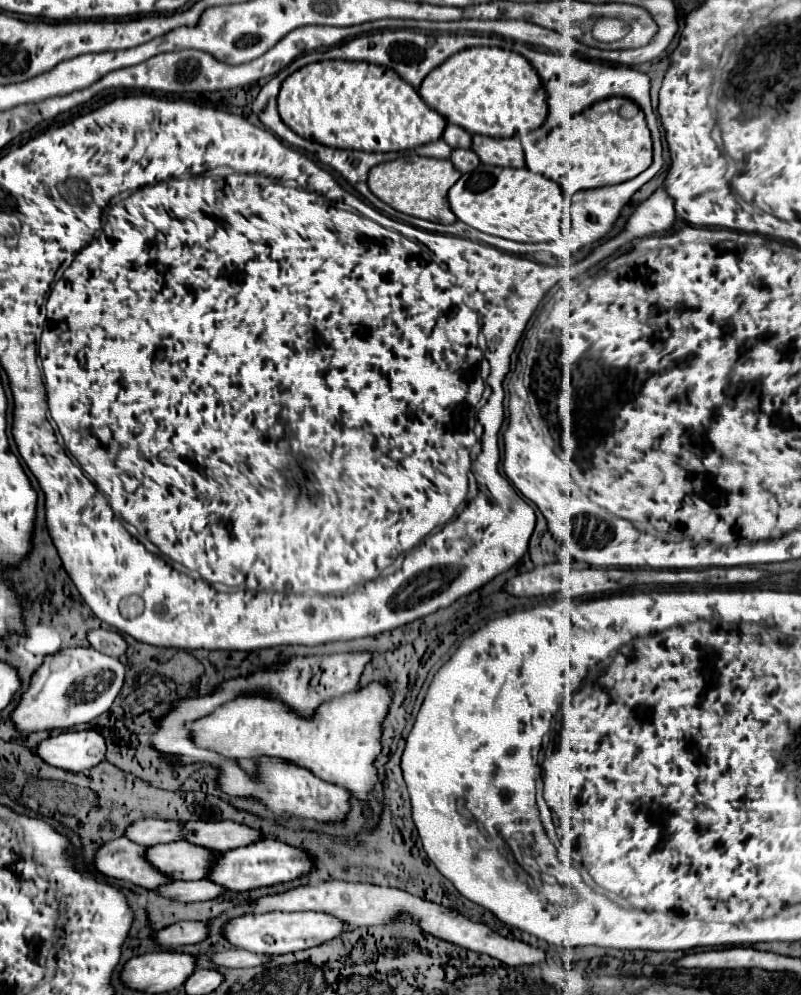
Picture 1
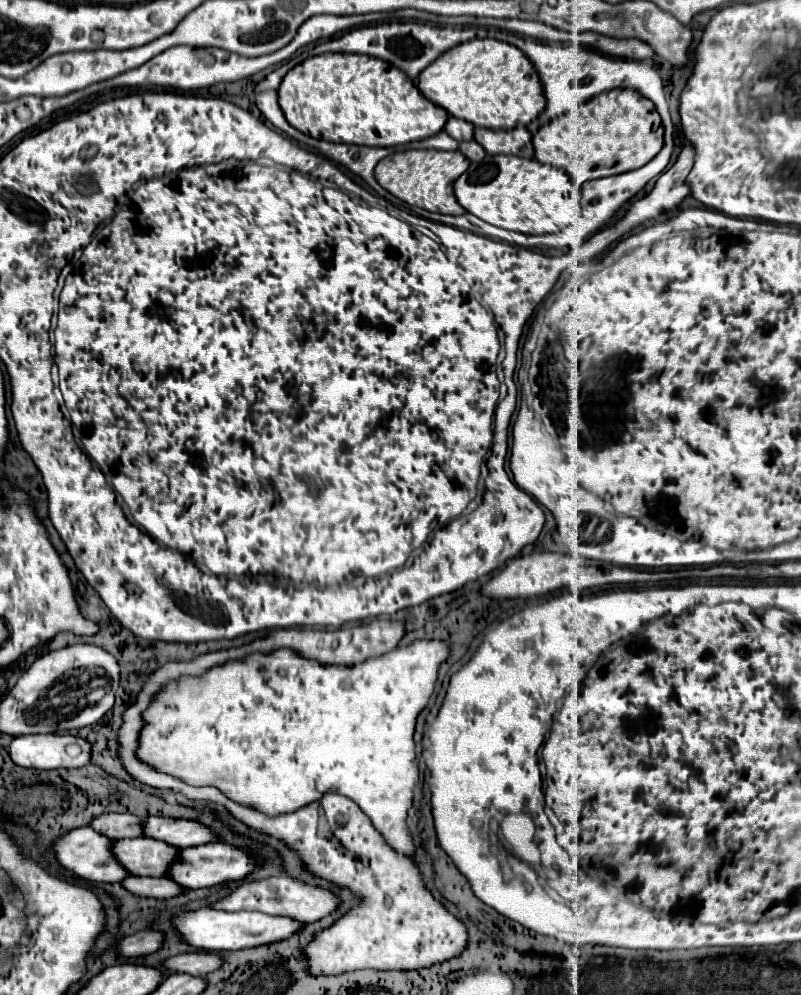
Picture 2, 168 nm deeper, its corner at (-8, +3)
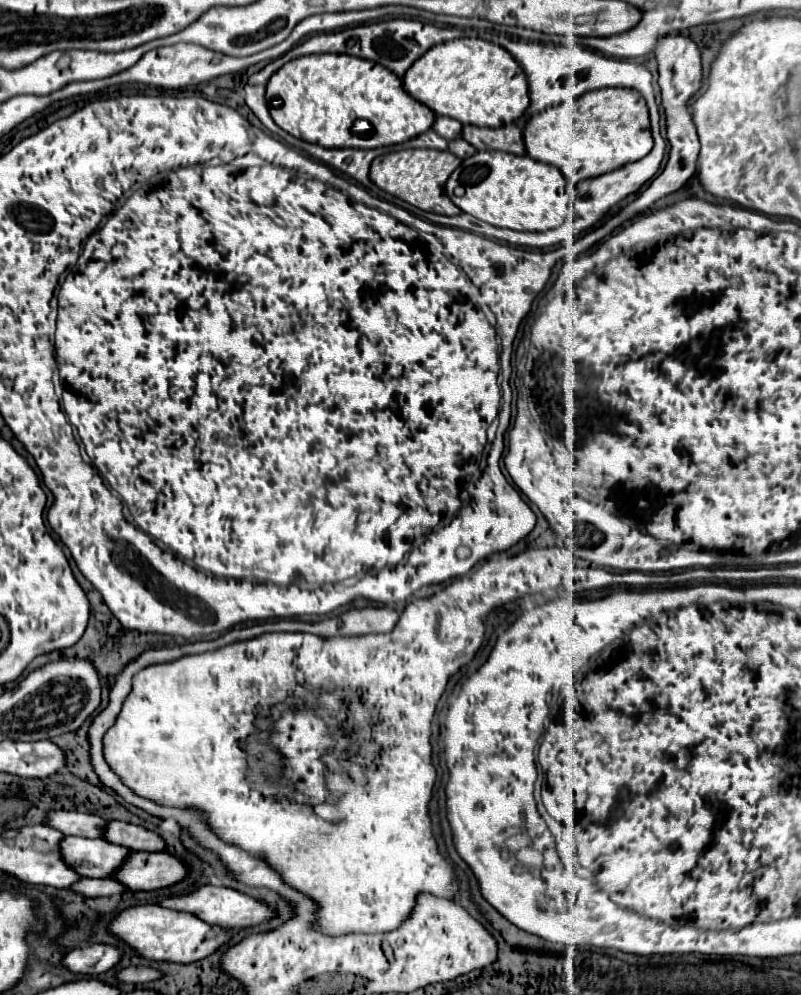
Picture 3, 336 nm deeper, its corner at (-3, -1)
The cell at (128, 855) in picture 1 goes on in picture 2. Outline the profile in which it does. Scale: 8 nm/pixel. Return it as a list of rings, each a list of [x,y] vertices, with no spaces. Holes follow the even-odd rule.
[[[75,828],[69,834],[61,836],[55,844],[57,860],[61,862],[61,866],[65,866],[67,870],[73,870],[77,876],[93,882],[121,882],[129,878],[129,872],[125,872],[125,868],[121,868],[121,864],[113,860],[113,852],[109,852],[109,848],[113,848],[113,840],[109,840],[107,836],[101,836],[93,828]]]

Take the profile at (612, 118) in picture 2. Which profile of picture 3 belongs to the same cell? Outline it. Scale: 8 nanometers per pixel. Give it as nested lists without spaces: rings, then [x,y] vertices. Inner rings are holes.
[[[628,88],[592,90],[592,92],[586,92],[584,96],[580,96],[580,100],[568,100],[564,104],[546,108],[540,114],[532,116],[524,128],[524,144],[526,144],[526,154],[530,158],[548,162],[548,164],[560,168],[566,182],[578,184],[584,178],[594,178],[594,176],[612,172],[624,164],[636,162],[652,150],[648,108],[646,108],[644,98],[636,90],[628,90]]]

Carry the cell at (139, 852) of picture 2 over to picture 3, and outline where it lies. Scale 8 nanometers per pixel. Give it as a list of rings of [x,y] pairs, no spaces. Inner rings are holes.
[[[78,836],[64,838],[60,842],[60,852],[64,862],[82,878],[108,878],[130,854],[128,848],[118,848],[102,838],[88,840]]]

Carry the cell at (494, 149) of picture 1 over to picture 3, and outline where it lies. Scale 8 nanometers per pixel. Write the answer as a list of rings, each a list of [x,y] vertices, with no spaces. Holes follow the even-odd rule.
[[[466,124],[462,138],[468,140],[476,150],[504,150],[510,154],[526,154],[522,130],[514,124],[500,128],[480,128]]]

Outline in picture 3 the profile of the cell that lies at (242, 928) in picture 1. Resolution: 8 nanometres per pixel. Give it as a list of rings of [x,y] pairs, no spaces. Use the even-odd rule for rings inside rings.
[[[154,904],[124,908],[110,920],[108,932],[118,940],[122,940],[124,944],[128,944],[140,958],[152,962],[178,962],[178,964],[190,964],[202,960],[214,950],[218,950],[230,938],[230,930],[210,926],[192,914],[168,910]]]

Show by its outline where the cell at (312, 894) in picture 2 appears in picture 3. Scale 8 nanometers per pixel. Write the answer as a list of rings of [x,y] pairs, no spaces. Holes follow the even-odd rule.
[[[206,884],[200,886],[198,890],[184,894],[184,896],[172,896],[172,898],[164,898],[160,902],[160,906],[170,908],[170,910],[180,910],[180,912],[188,912],[194,914],[196,918],[212,924],[212,926],[220,926],[224,930],[236,930],[236,928],[244,928],[244,926],[252,926],[252,924],[260,924],[268,918],[274,916],[274,910],[268,908],[264,902],[258,902],[250,896],[244,896],[232,888],[224,888],[224,886],[214,886],[214,884]]]

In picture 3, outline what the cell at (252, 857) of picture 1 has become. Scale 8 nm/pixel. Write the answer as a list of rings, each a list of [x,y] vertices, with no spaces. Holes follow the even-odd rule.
[[[132,852],[110,876],[128,890],[156,890],[180,882],[186,866],[168,852]]]

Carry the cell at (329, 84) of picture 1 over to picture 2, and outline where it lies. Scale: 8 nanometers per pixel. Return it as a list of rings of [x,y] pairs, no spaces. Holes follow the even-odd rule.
[[[321,54],[289,70],[279,86],[279,106],[291,126],[307,136],[357,146],[401,146],[439,134],[449,114],[427,100],[415,82],[389,62],[363,54]]]

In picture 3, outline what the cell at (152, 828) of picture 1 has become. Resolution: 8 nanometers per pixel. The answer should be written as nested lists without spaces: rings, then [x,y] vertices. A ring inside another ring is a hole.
[[[50,810],[46,812],[46,826],[56,828],[64,836],[82,836],[82,838],[102,838],[102,830],[106,820],[94,814],[82,812],[66,812],[66,810]]]

